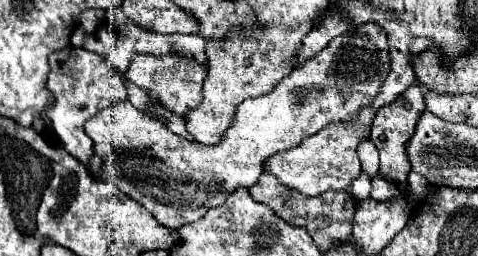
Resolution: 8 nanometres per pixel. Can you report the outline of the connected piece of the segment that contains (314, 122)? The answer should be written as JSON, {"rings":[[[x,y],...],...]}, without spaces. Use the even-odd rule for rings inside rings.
{"rings":[[[378,23],[358,25],[356,29],[334,37],[324,51],[308,59],[302,67],[292,69],[290,75],[286,75],[268,95],[240,103],[240,107],[236,107],[236,115],[228,127],[228,133],[224,133],[224,139],[218,145],[202,145],[174,135],[158,119],[144,115],[126,99],[122,103],[110,105],[86,121],[84,131],[94,141],[94,147],[106,147],[104,153],[94,151],[92,159],[88,161],[88,171],[94,179],[116,185],[118,191],[124,191],[124,195],[136,199],[146,211],[150,211],[160,225],[174,231],[186,223],[198,221],[208,213],[210,207],[222,205],[226,197],[238,187],[252,187],[252,183],[256,183],[262,173],[262,163],[270,155],[296,147],[304,137],[316,135],[328,127],[328,123],[348,123],[356,119],[356,111],[362,111],[376,101],[376,95],[388,77],[388,71],[390,55],[386,31]]]}

